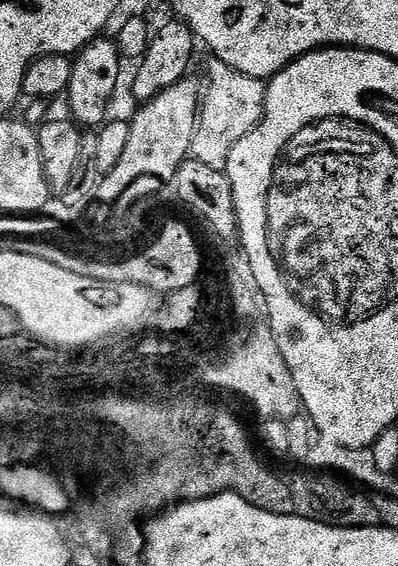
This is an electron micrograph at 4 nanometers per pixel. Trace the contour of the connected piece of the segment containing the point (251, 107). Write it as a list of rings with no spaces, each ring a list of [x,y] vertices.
[[[216,58],[210,60],[209,85],[204,85],[203,88],[191,156],[199,162],[207,162],[207,166],[224,170],[235,142],[251,134],[251,130],[255,130],[265,117],[267,84],[264,80],[256,80],[227,66],[222,60]]]

